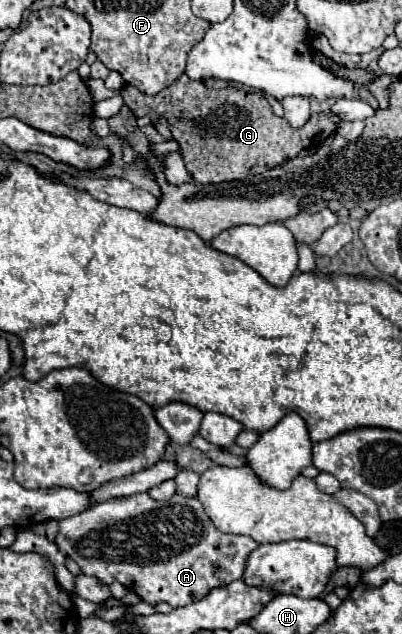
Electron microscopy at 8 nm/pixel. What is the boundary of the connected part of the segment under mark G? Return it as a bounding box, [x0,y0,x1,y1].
[86,74,338,184]

